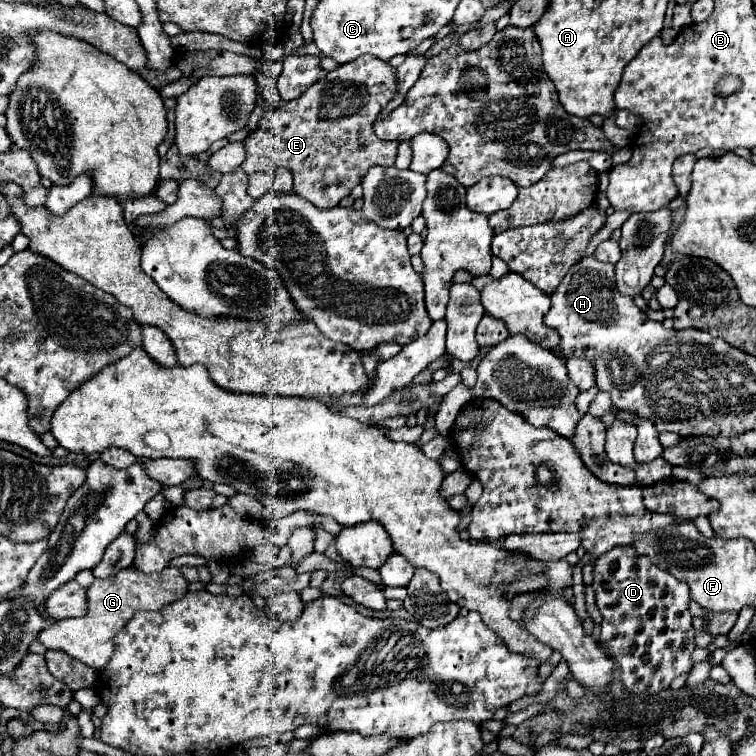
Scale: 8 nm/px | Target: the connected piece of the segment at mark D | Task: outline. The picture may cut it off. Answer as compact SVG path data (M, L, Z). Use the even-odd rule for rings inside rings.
M615 546L595 560L593 566L593 584L597 596L597 608L603 616L599 644L613 658L621 672L621 682L625 690L635 694L653 694L669 688L669 684L677 676L685 676L693 668L691 654L695 646L695 628L691 624L693 616L689 612L689 592L687 584L675 580L667 570L657 568L647 560L647 556L639 556L631 546Z

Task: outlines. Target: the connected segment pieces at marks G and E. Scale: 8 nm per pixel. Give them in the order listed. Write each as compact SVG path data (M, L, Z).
M123 568L109 578L97 578L87 588L87 614L79 618L59 620L53 626L39 632L37 640L49 650L61 650L83 664L101 670L113 652L113 636L129 622L129 618L139 610L159 610L165 604L179 600L187 592L187 580L181 576L177 568L165 568L161 572L143 574L137 568Z
M359 56L351 64L341 64L333 72L327 72L319 82L307 88L299 98L285 102L273 110L267 110L257 130L253 130L245 138L247 156L241 168L247 174L253 172L273 172L275 168L287 168L293 172L295 178L295 192L317 208L333 208L339 204L341 198L349 196L349 192L361 182L367 168L371 166L393 166L397 158L397 146L387 140L379 140L373 132L375 114L387 106L387 102L397 94L397 80L395 68L375 56Z

